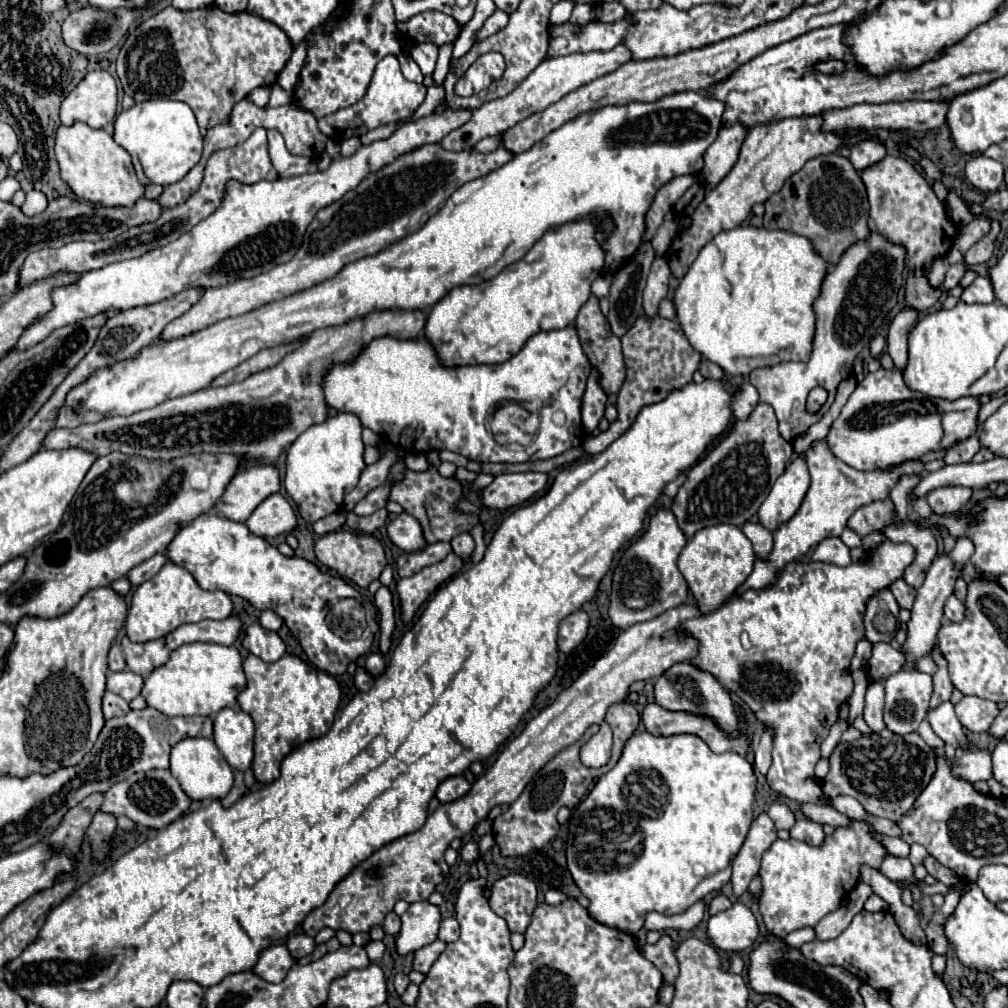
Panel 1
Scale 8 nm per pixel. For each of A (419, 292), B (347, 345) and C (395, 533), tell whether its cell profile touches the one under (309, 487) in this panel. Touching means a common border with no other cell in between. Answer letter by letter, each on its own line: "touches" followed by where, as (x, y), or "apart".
A: apart
B: touches (307, 429)
C: apart

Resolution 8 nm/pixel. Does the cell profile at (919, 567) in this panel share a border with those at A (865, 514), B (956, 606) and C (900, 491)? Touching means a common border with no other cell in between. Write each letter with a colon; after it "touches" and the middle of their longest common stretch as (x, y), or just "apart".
A: touches (889, 525)
B: apart
C: touches (904, 521)

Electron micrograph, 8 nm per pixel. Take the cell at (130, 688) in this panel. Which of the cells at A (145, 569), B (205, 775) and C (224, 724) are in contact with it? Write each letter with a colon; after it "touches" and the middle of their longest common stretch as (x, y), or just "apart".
A: apart
B: apart
C: apart

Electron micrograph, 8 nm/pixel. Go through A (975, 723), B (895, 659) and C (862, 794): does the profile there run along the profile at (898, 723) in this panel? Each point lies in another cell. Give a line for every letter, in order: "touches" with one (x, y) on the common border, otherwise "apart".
A: apart
B: touches (894, 673)
C: touches (903, 735)

